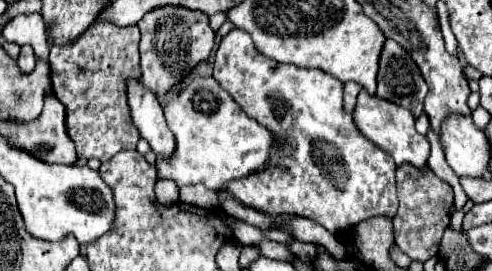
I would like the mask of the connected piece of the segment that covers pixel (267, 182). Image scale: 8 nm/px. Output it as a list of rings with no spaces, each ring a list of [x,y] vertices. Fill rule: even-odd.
[[[232,29],[226,37],[222,37],[214,55],[214,79],[234,97],[234,101],[242,107],[246,115],[254,117],[276,137],[274,159],[270,159],[268,171],[254,173],[246,179],[236,179],[234,183],[226,183],[222,191],[238,199],[242,205],[274,217],[276,225],[288,235],[292,233],[280,223],[282,215],[312,219],[326,227],[332,235],[346,235],[360,221],[376,215],[384,215],[388,219],[396,215],[396,163],[394,159],[390,159],[390,155],[386,155],[386,151],[358,135],[352,113],[344,111],[344,85],[338,83],[338,79],[318,69],[300,69],[264,57],[256,51],[250,35],[242,29]]]

